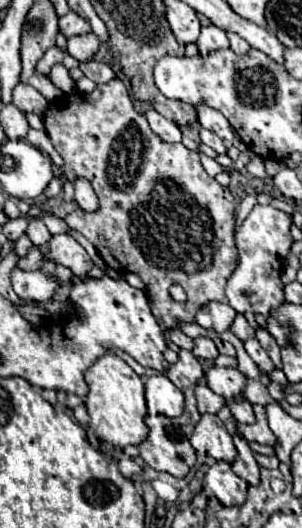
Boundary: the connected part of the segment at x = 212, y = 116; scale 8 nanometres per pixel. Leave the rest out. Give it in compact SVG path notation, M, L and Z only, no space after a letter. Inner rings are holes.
M198 103L196 105L196 111L198 111L198 121L200 121L202 127L214 131L224 141L231 141L233 146L240 152L246 150L246 144L241 140L234 127L228 123L228 119L220 111L208 107L206 103Z

